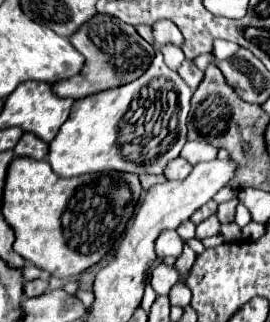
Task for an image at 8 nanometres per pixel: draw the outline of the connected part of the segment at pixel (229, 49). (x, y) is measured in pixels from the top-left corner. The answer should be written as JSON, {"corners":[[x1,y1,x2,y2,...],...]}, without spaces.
{"corners":[[217,39,214,41,212,54,217,60,223,60,233,56,240,46,236,43]]}

